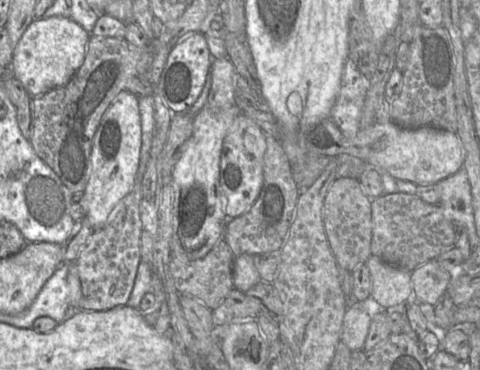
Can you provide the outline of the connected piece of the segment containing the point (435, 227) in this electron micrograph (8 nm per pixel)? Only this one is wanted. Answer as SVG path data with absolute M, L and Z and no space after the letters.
M397 192L371 199L371 213L371 254L403 270L412 271L455 248L459 234L457 226L445 217L439 205L429 204L416 195Z

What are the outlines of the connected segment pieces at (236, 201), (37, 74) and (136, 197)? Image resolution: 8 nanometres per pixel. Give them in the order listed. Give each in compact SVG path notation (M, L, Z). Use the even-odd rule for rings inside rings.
M240 115L222 144L220 185L226 198L225 213L235 218L246 213L258 198L263 186L263 157L266 151L264 131L246 115Z
M63 16L36 18L13 50L11 71L31 97L41 96L63 86L82 66L90 35L78 23Z
M142 179L136 181L106 225L94 230L74 262L77 265L82 288L81 310L110 310L117 306L125 306L129 300L142 261L141 181Z

